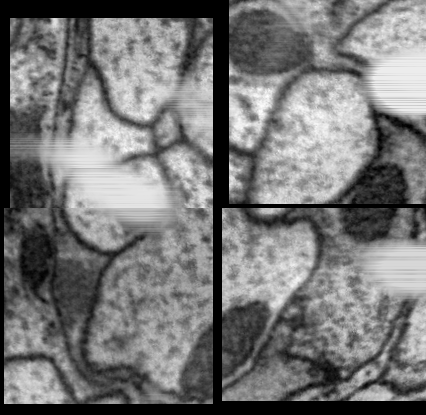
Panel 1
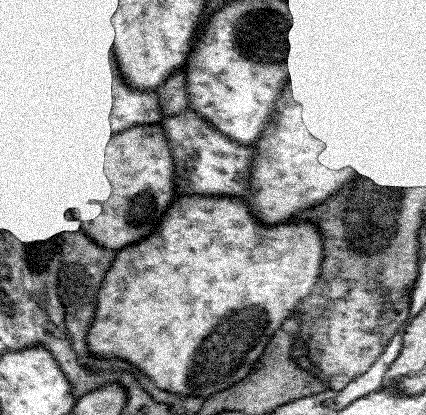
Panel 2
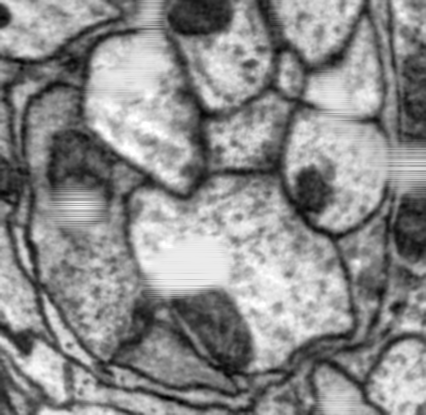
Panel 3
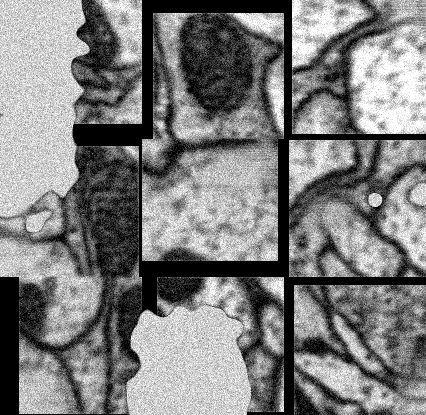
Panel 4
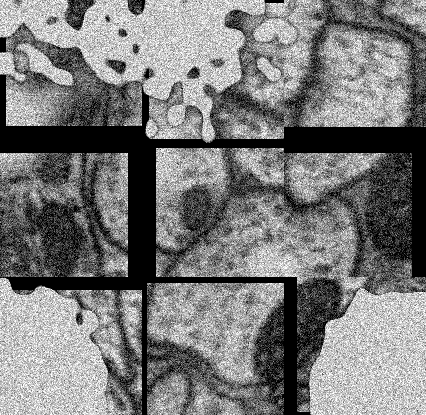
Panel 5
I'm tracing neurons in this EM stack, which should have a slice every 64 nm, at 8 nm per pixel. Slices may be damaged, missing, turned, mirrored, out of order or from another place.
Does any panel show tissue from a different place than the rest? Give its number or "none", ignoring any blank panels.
none

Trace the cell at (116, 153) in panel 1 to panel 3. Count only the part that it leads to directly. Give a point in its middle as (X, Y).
(351, 87)

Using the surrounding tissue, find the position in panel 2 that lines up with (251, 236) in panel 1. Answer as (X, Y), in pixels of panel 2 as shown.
(249, 247)

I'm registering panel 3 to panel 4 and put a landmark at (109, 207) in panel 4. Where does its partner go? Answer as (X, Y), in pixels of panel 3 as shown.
(423, 88)

